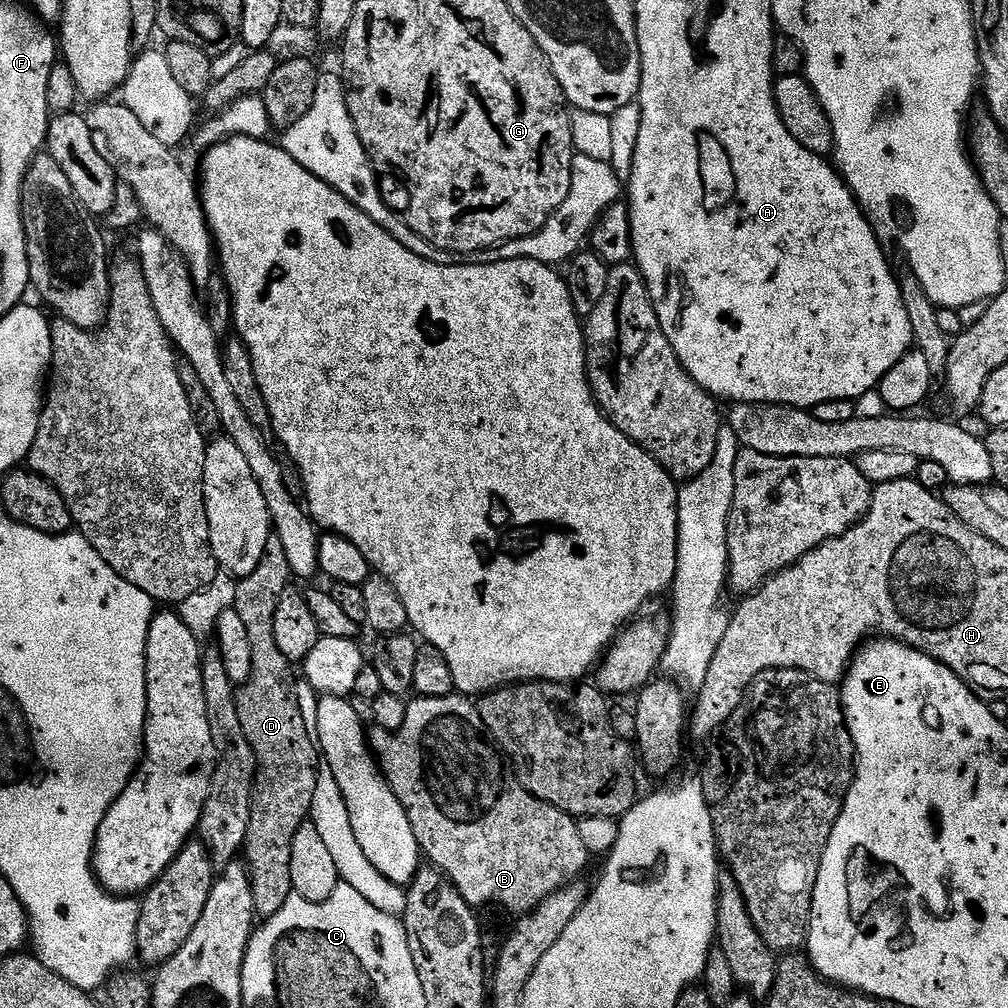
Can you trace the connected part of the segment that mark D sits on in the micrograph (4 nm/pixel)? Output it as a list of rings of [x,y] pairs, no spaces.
[[[273,534],[266,542],[266,550],[262,550],[262,562],[237,583],[240,585],[234,601],[238,618],[250,630],[250,650],[254,654],[250,678],[236,688],[236,705],[246,742],[250,742],[256,755],[256,787],[252,789],[250,826],[242,860],[250,874],[254,906],[260,918],[278,914],[294,895],[290,878],[292,843],[298,826],[311,817],[314,786],[318,786],[318,748],[314,737],[306,734],[306,722],[302,722],[302,710],[298,710],[293,665],[278,650],[274,638],[274,610],[278,610],[278,598],[282,598],[282,590],[289,588],[292,579],[282,542]]]

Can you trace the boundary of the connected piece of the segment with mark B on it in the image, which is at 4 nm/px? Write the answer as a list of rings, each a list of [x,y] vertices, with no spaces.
[[[453,694],[446,698],[426,698],[425,696],[412,698],[407,701],[407,706],[406,722],[402,722],[400,729],[397,732],[391,732],[385,728],[373,727],[367,733],[368,747],[372,749],[372,755],[375,756],[376,763],[379,764],[380,772],[386,778],[390,790],[394,790],[398,802],[402,802],[402,810],[406,810],[406,818],[410,818],[410,826],[414,830],[414,838],[418,842],[423,859],[431,867],[437,868],[446,879],[451,880],[460,897],[476,910],[483,909],[485,906],[499,906],[505,913],[523,914],[534,911],[551,892],[579,881],[580,875],[588,868],[590,853],[582,843],[582,834],[578,834],[577,821],[562,810],[550,806],[550,802],[542,802],[522,787],[510,771],[505,757],[485,739],[486,729],[480,717],[479,707],[471,699],[460,694]]]

